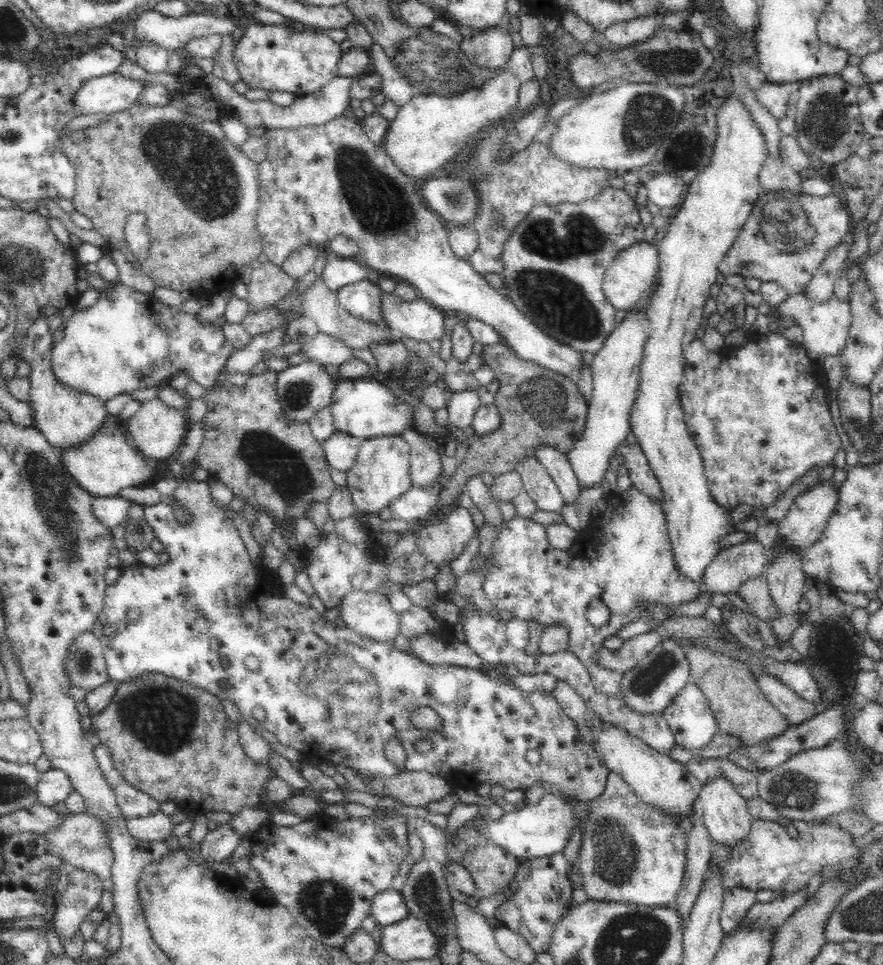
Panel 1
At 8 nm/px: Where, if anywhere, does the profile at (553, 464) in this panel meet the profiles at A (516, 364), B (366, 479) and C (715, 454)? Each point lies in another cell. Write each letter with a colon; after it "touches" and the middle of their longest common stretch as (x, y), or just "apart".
A: touches (550, 447)
B: apart
C: apart

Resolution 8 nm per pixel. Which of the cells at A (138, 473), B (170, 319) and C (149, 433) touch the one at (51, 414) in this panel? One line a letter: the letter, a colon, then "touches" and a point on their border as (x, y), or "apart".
A: touches (88, 439)
B: touches (67, 385)
C: apart

